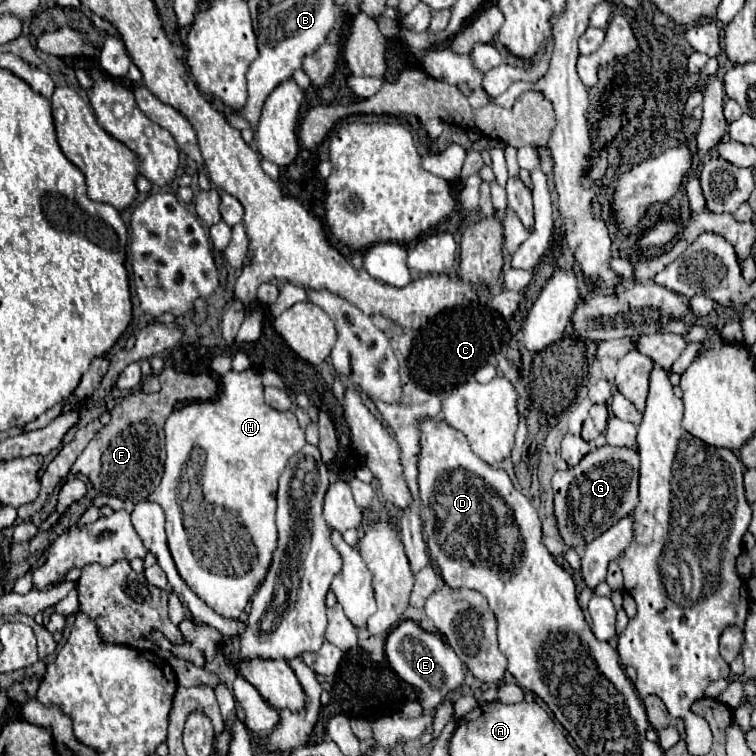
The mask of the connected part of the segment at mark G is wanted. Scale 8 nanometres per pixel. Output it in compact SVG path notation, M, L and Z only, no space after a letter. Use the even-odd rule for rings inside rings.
M602 446L586 454L576 466L558 470L552 478L554 514L558 532L568 548L590 544L602 532L612 528L620 518L638 504L638 452L636 448Z

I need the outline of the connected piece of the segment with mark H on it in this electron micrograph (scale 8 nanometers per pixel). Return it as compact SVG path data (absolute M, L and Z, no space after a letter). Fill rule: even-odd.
M246 370L246 372L228 372L222 376L222 392L220 396L216 396L214 400L204 400L204 402L192 402L180 410L174 410L170 414L170 418L164 424L164 444L166 444L166 464L164 464L164 474L162 474L162 482L160 486L156 486L156 490L148 496L150 502L156 502L164 508L166 512L166 534L168 534L168 546L172 550L172 558L176 562L176 568L182 576L182 580L192 588L192 592L204 600L216 614L220 614L224 618L239 619L240 614L244 612L248 600L252 598L252 594L256 592L256 588L262 584L264 576L268 574L268 568L272 564L272 552L276 550L276 540L278 540L278 530L276 530L276 490L278 490L278 478L284 472L288 460L300 452L300 448L306 444L304 440L304 430L300 428L294 412L276 412L274 408L270 408L264 402L262 396L262 380L260 374L254 370Z

